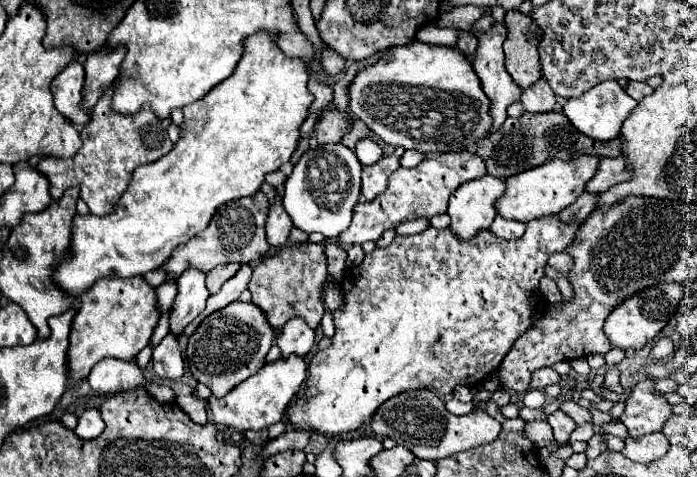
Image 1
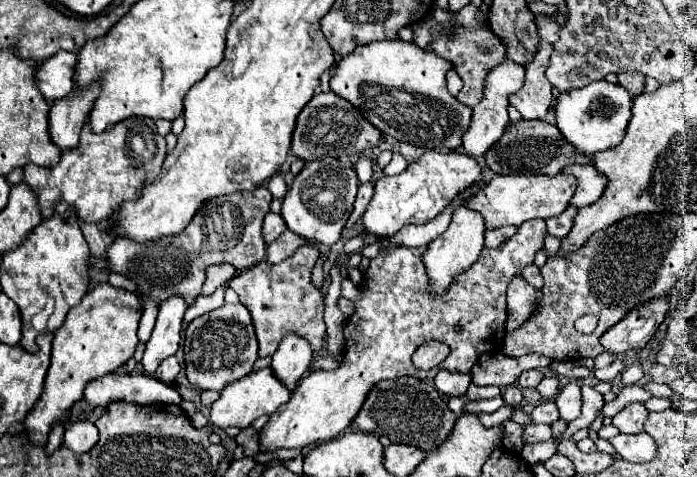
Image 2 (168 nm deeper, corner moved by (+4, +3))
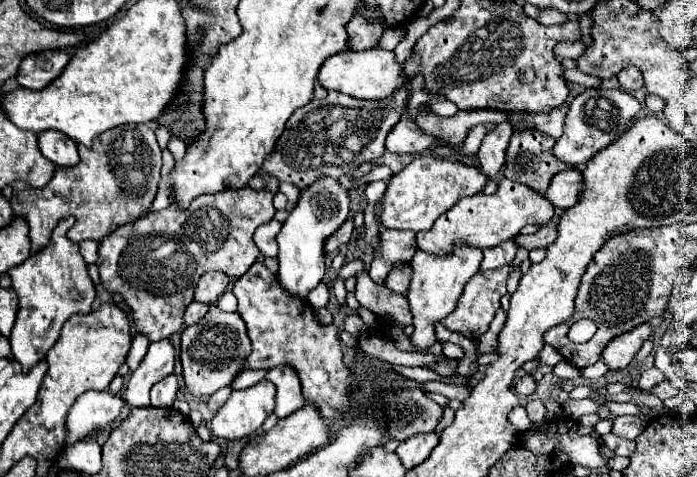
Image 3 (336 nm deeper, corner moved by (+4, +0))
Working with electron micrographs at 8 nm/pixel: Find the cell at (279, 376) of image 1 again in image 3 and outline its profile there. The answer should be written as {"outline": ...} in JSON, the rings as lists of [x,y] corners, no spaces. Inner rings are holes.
{"outline":[[[267,379],[253,387],[233,391],[227,403],[215,413],[211,431],[221,439],[241,439],[255,435],[265,417],[275,409],[275,387]]]}

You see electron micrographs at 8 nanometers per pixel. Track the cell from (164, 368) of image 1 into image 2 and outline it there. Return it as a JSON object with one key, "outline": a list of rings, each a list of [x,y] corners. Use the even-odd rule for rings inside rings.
{"outline":[[[171,356],[169,360],[163,360],[161,362],[161,366],[157,368],[157,372],[153,374],[155,376],[155,380],[159,380],[159,382],[163,382],[163,384],[167,384],[167,386],[173,386],[175,384],[175,378],[177,378],[177,374],[179,374],[179,362],[177,362],[177,358],[175,356]]]}

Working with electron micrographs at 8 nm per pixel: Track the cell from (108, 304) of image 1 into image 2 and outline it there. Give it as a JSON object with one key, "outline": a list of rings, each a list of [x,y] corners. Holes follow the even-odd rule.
{"outline":[[[99,284],[97,288],[87,292],[77,306],[69,310],[63,326],[55,332],[53,338],[51,366],[41,398],[23,420],[23,434],[31,444],[45,446],[53,426],[65,426],[65,416],[73,408],[73,404],[83,398],[85,386],[95,378],[117,372],[117,368],[121,368],[133,356],[139,344],[137,326],[141,312],[141,300],[135,294],[117,290],[111,284]]]}

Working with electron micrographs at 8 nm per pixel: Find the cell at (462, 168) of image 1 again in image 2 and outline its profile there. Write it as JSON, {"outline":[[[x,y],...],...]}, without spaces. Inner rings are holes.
{"outline":[[[429,150],[425,152],[419,160],[411,162],[401,174],[395,176],[383,176],[377,180],[375,184],[375,194],[373,200],[369,202],[365,214],[363,214],[363,226],[375,234],[375,236],[393,236],[395,232],[399,232],[403,226],[407,224],[427,224],[431,222],[437,214],[443,212],[443,208],[467,186],[471,186],[473,182],[477,182],[481,178],[481,166],[477,164],[477,160],[469,154],[459,154],[459,152],[435,152]]]}

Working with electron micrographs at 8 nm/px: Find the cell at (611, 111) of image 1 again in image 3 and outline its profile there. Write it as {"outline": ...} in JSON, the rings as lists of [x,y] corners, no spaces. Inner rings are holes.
{"outline":[[[585,89],[571,101],[569,111],[565,115],[563,135],[557,139],[553,153],[565,163],[585,165],[601,149],[605,149],[625,133],[629,121],[637,115],[639,109],[641,103],[623,89]]]}

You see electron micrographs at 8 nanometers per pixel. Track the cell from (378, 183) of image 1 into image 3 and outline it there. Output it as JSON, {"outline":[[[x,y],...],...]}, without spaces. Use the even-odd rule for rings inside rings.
{"outline":[[[349,217],[349,219],[327,239],[327,243],[325,243],[325,253],[331,255],[331,253],[335,253],[341,245],[349,243],[351,233],[353,233],[353,217]]]}

